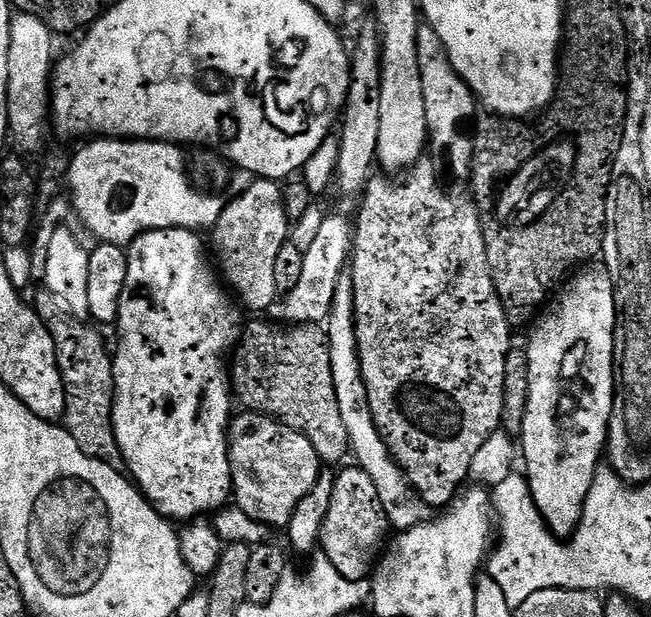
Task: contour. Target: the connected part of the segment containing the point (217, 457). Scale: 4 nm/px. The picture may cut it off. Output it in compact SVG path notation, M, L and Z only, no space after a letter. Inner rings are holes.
M155 228L137 236L131 244L127 245L128 269L126 270L126 282L122 290L118 317L120 345L114 348L112 362L112 373L116 379L116 400L112 403L112 425L114 426L114 434L118 438L118 446L124 455L124 468L136 487L156 508L156 511L173 522L192 522L197 518L207 517L209 514L224 508L234 492L232 460L228 456L230 421L234 416L234 411L232 412L234 396L230 391L230 372L226 367L226 353L233 347L238 336L238 328L236 332L236 308L228 301L227 294L220 289L220 286L222 287L221 281L214 268L214 273L212 273L212 268L208 265L208 256L204 253L204 244L196 236L199 235L190 228Z

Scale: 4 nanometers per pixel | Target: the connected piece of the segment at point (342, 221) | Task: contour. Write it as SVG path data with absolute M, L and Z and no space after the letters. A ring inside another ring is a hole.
M332 214L325 215L310 250L304 252L302 278L298 278L298 286L294 286L294 290L290 290L283 297L284 316L288 322L320 324L327 321L328 311L334 302L334 290L338 288L338 282L345 275L346 265L350 260L353 235L354 224L351 219Z

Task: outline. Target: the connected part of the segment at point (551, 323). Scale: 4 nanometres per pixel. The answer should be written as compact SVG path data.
M596 266L581 267L559 289L560 297L556 301L553 299L539 313L540 321L536 325L533 323L532 332L527 333L528 357L530 358L528 367L530 398L522 433L522 464L523 467L524 464L528 467L526 469L528 485L540 517L544 519L548 529L557 538L571 537L580 524L584 503L590 494L590 486L594 482L596 470L601 467L602 457L606 452L608 423L612 417L612 403L616 393L614 282L610 278L607 268L592 267Z

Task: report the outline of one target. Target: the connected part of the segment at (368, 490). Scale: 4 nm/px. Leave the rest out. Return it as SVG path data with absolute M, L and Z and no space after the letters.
M350 464L350 467L344 469L340 474L338 472L334 479L334 494L331 495L329 513L323 520L319 545L322 553L344 578L352 581L365 580L369 577L376 558L374 552L385 530L389 529L388 518L382 510L381 498L378 497L378 488L374 485L374 480L359 465Z

